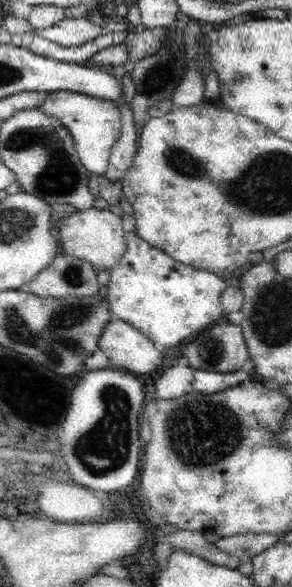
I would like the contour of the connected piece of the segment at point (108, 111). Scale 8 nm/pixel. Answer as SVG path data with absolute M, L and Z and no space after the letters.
M54 91L47 93L37 107L48 118L54 118L69 132L82 166L89 175L105 176L114 144L122 134L122 113L118 105L79 92Z

